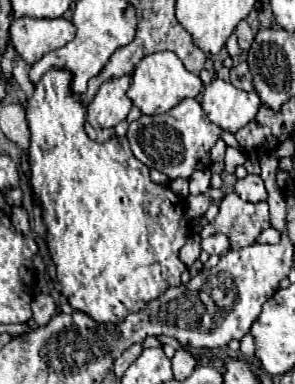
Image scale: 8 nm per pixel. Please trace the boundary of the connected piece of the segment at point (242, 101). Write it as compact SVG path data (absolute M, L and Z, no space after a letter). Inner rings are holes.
M214 78L212 84L204 88L202 108L214 124L236 132L256 116L260 98L256 92L244 92L230 82Z

